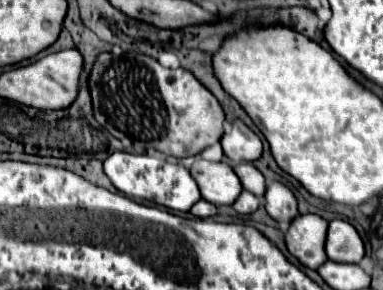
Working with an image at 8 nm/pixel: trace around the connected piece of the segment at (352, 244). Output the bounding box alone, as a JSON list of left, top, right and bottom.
[325,219,365,263]

